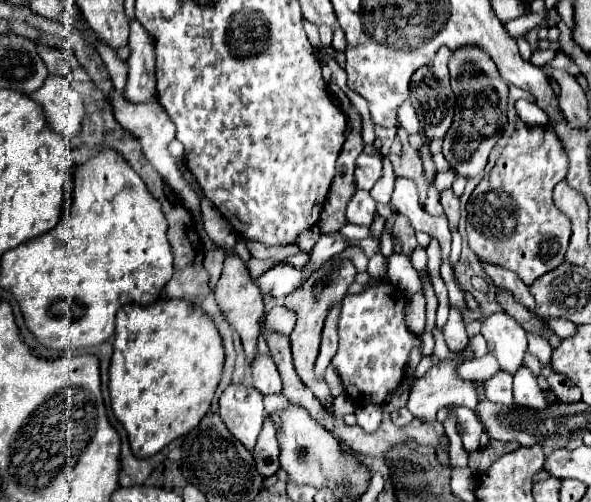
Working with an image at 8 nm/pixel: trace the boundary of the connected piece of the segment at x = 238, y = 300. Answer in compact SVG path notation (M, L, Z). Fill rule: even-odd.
M227 253L225 255L223 273L221 273L213 293L215 293L215 301L217 301L223 317L241 335L241 343L243 343L243 349L245 349L245 355L247 355L247 369L249 369L253 365L253 359L259 355L259 351L257 351L257 337L259 337L261 319L265 315L265 307L263 307L263 295L261 295L257 283L251 279L245 263L235 253Z

